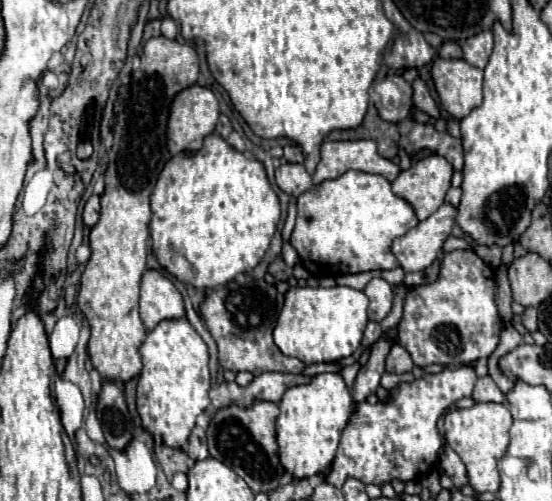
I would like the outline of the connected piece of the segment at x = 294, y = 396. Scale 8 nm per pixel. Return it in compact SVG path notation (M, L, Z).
M319 373L315 375L309 383L305 385L295 385L295 387L289 387L281 401L279 401L279 409L281 409L281 415L277 417L277 443L279 443L279 459L283 463L283 467L295 477L295 479L303 479L303 477L311 477L311 475L317 475L319 471L323 471L333 459L335 459L335 453L337 453L337 447L339 447L339 439L341 439L341 433L351 417L351 393L341 377L341 373Z

